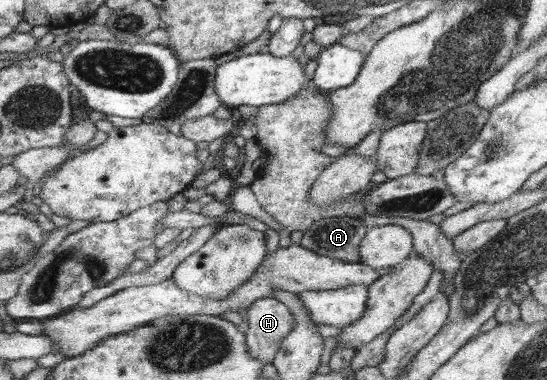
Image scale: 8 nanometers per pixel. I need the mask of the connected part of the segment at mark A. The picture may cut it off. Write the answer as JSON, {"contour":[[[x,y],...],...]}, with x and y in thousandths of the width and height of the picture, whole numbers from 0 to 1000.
{"contour":[[[640,568],[594,571],[554,611],[548,647],[585,674],[634,692],[662,692],[658,639],[675,597]]]}

